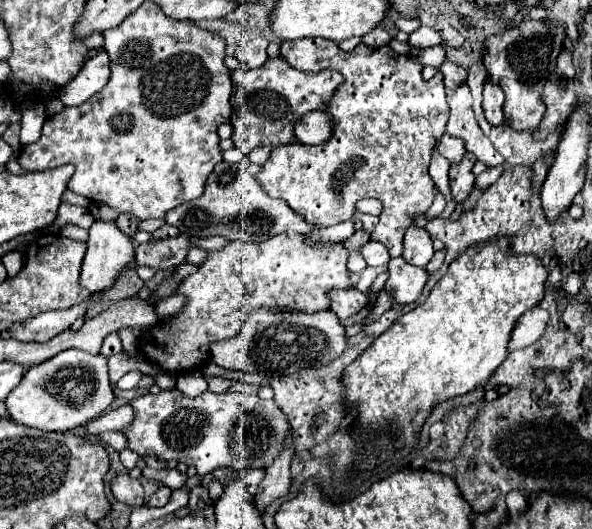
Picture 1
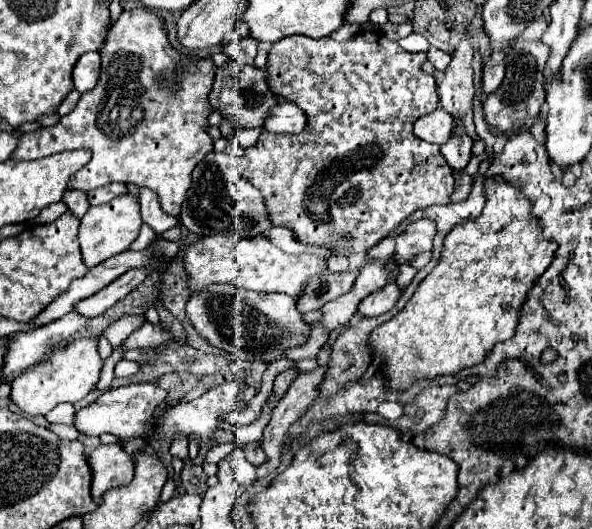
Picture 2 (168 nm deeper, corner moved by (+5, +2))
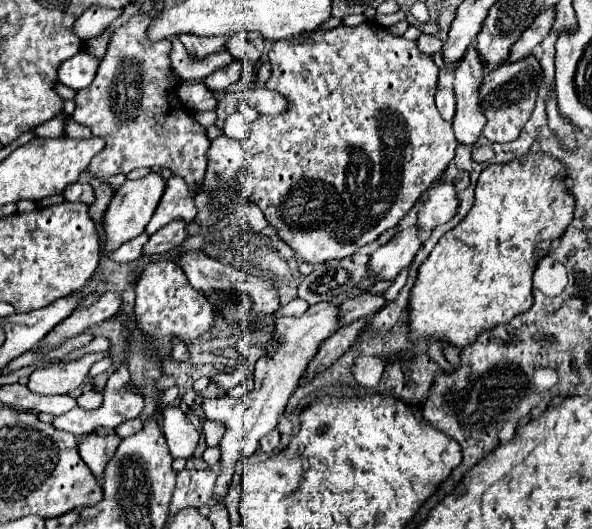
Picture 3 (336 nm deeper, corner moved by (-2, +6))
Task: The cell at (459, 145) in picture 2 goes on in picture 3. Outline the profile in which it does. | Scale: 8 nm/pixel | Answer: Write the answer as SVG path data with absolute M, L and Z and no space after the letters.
M469 46L463 60L455 68L455 118L453 130L455 138L463 144L475 144L483 130L483 114L479 112L479 84L483 82L485 68L479 64L479 54L475 46Z

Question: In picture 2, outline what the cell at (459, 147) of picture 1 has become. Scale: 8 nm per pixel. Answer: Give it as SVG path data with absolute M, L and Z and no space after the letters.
M438 108L436 112L432 112L432 114L416 120L414 132L416 132L416 136L420 140L442 146L442 144L446 144L452 138L454 126L456 124L454 124L452 116L448 116L448 112L444 112L442 108Z

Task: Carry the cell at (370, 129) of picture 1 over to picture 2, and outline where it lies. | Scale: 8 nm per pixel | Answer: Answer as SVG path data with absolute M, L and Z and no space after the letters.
M360 32L348 42L336 42L332 38L306 38L306 36L288 36L284 40L278 40L272 44L270 54L268 54L268 78L272 84L272 90L276 96L282 100L298 104L306 116L308 116L308 128L296 136L276 136L272 132L262 132L258 138L258 144L246 150L246 166L244 166L244 178L262 192L266 200L268 214L272 216L272 224L276 226L288 226L296 232L296 236L306 242L306 244L316 244L316 246L330 246L338 250L338 254L352 254L352 252L368 252L374 248L382 238L386 238L402 220L406 220L414 210L418 208L428 208L434 204L448 204L450 196L454 192L454 174L452 168L448 168L446 160L440 154L440 146L428 144L420 138L414 136L412 126L418 118L434 112L440 104L438 94L436 94L436 82L434 76L422 72L422 62L426 60L424 52L406 52L398 46L398 42L388 40L380 32Z

